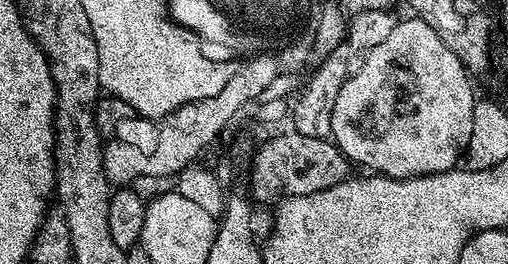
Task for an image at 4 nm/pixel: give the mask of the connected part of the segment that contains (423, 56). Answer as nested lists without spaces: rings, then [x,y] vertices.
[[[417,17],[402,19],[392,29],[392,34],[385,41],[380,41],[372,50],[366,53],[366,59],[352,73],[347,74],[344,85],[340,89],[340,97],[336,97],[336,109],[332,109],[332,129],[330,134],[332,142],[341,149],[342,154],[350,160],[351,164],[358,163],[370,173],[386,175],[390,179],[414,179],[417,175],[435,175],[441,171],[453,171],[459,166],[460,160],[466,154],[466,146],[472,137],[472,109],[476,102],[474,87],[470,84],[471,76],[465,63],[459,59],[458,54],[438,36],[438,31],[432,29],[429,23]]]

